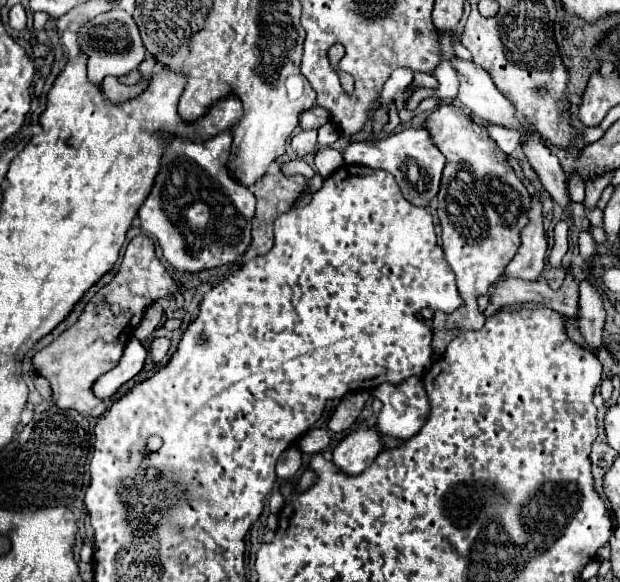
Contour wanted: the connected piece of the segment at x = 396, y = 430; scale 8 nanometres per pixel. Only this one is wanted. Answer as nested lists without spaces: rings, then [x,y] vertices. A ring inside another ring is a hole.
[[[411,376],[399,386],[383,382],[379,388],[373,390],[373,396],[383,402],[383,410],[377,416],[377,428],[383,436],[389,438],[401,438],[409,440],[413,434],[421,430],[429,416],[429,406],[427,406],[427,394],[423,388],[423,382],[419,376]],[[399,390],[409,398],[409,408],[407,412],[395,412],[389,404],[389,396]]]

